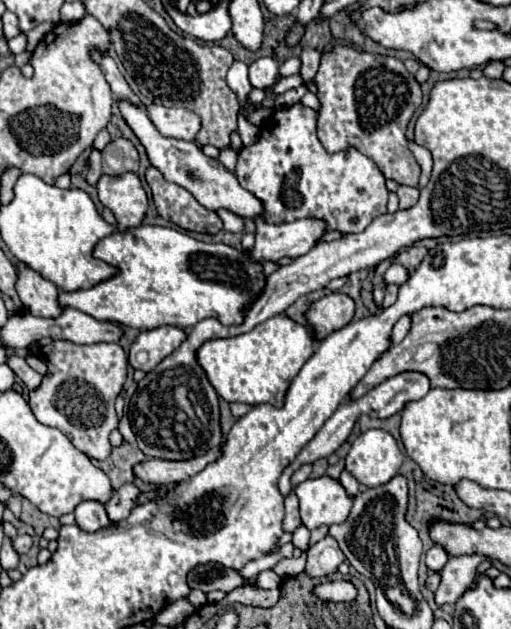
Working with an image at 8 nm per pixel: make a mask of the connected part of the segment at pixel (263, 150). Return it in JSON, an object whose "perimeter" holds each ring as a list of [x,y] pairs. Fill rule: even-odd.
{"perimeter":[[[301,102],[285,110],[275,110],[275,114],[267,118],[267,122],[261,128],[259,140],[253,146],[243,148],[239,152],[235,174],[239,178],[239,184],[263,202],[265,218],[271,224],[293,222],[299,218],[323,218],[329,230],[357,234],[363,232],[373,222],[373,218],[387,212],[389,190],[385,186],[385,176],[375,166],[375,162],[371,162],[355,148],[329,154],[317,138],[317,112],[313,108],[303,106]]]}

